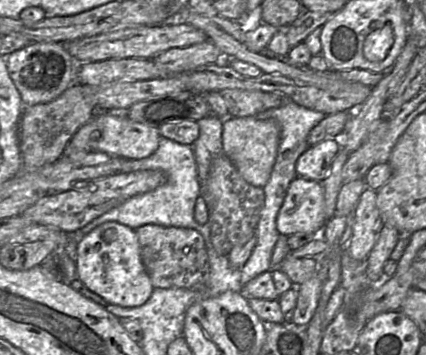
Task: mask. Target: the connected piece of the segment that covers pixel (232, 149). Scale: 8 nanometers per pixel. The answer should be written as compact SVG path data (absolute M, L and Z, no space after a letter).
M254 116L223 120L223 153L231 160L243 179L256 187L264 187L275 164L280 141L280 127L275 120L259 120Z

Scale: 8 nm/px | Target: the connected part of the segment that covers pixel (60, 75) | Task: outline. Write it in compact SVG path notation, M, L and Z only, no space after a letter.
M35 42L15 50L6 58L10 78L25 106L50 102L75 83L78 63L60 42Z

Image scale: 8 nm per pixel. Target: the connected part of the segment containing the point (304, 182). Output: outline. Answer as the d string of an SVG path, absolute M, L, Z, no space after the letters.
M297 176L287 190L276 227L280 234L320 234L327 223L322 182Z

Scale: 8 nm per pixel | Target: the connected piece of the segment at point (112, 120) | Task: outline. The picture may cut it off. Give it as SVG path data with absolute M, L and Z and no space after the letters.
M126 111L98 112L91 118L99 132L95 150L125 159L142 159L153 154L159 145L160 133L155 127L131 120Z

